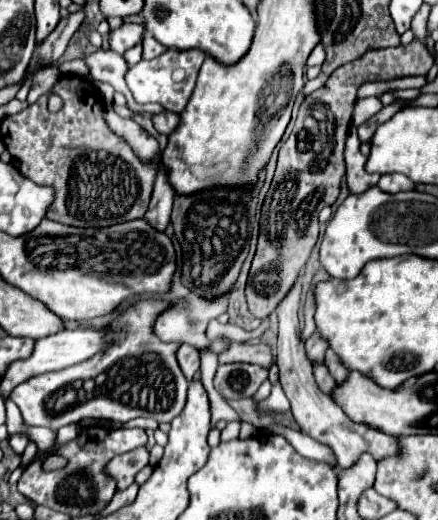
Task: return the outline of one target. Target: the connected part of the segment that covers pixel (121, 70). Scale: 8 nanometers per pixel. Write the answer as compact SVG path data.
M97 50L93 54L87 54L85 58L87 66L89 66L89 74L95 82L107 82L111 84L117 92L125 94L125 98L129 100L129 104L133 102L131 92L125 84L125 72L129 70L127 62L123 62L121 54L115 54L113 50Z

